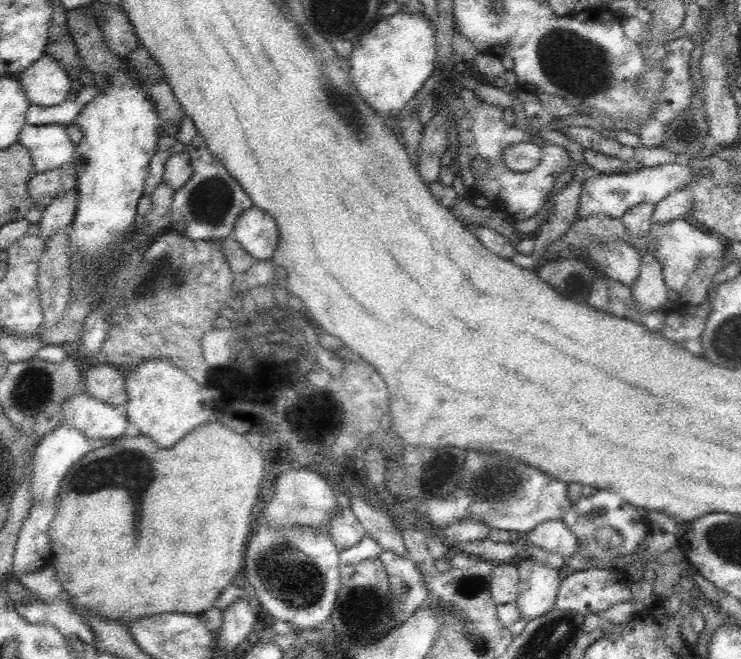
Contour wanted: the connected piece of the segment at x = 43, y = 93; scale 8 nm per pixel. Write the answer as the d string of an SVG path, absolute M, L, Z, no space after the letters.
M46 51L20 74L20 81L30 104L40 106L56 106L64 102L71 91L68 72Z

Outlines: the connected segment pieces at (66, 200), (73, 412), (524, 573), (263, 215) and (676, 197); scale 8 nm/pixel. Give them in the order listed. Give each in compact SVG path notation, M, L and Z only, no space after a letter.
M72 188L64 194L57 196L43 210L42 216L37 222L38 235L43 239L50 238L58 230L63 230L65 226L71 224L75 215L77 205L77 191Z
M87 392L72 395L62 404L62 423L70 423L89 439L120 438L129 425L124 410Z
M526 559L518 564L518 572L515 603L521 618L529 621L557 606L555 600L565 571L554 570L542 562Z
M254 206L240 214L231 237L258 261L271 258L277 247L278 227L264 210Z
M687 186L678 188L665 196L658 204L655 204L653 224L666 224L672 220L683 218L686 212L690 212L694 197Z

